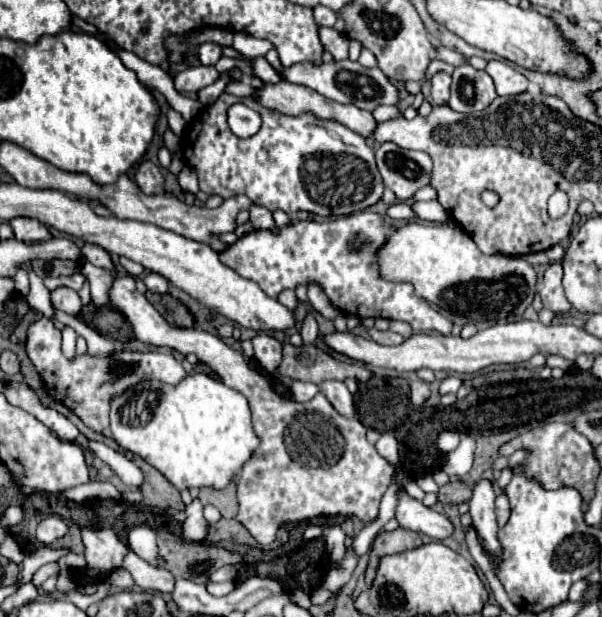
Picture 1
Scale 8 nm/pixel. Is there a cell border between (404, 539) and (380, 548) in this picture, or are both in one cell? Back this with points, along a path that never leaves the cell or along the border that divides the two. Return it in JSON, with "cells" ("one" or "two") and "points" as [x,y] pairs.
{"cells":"one","points":[[392,543]]}

